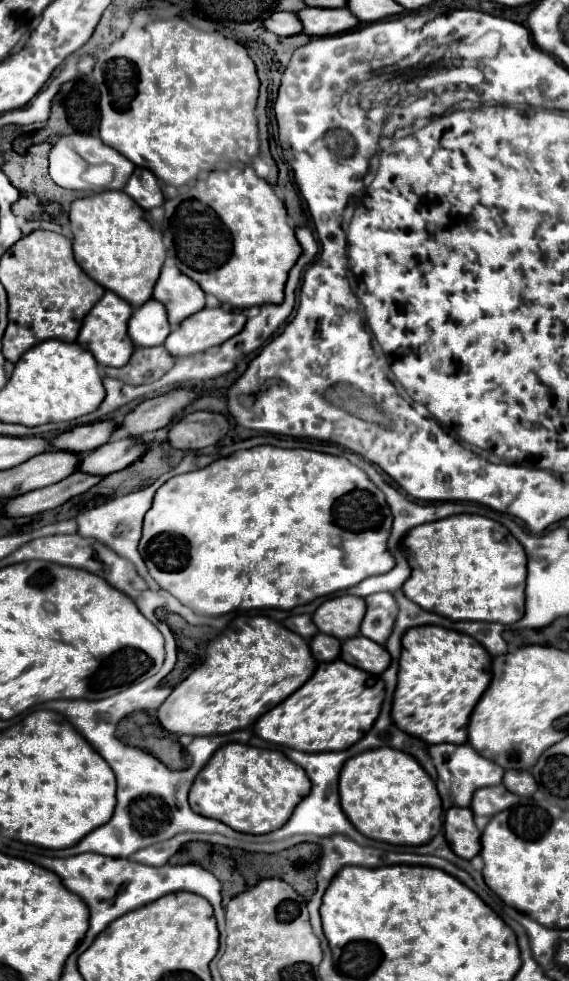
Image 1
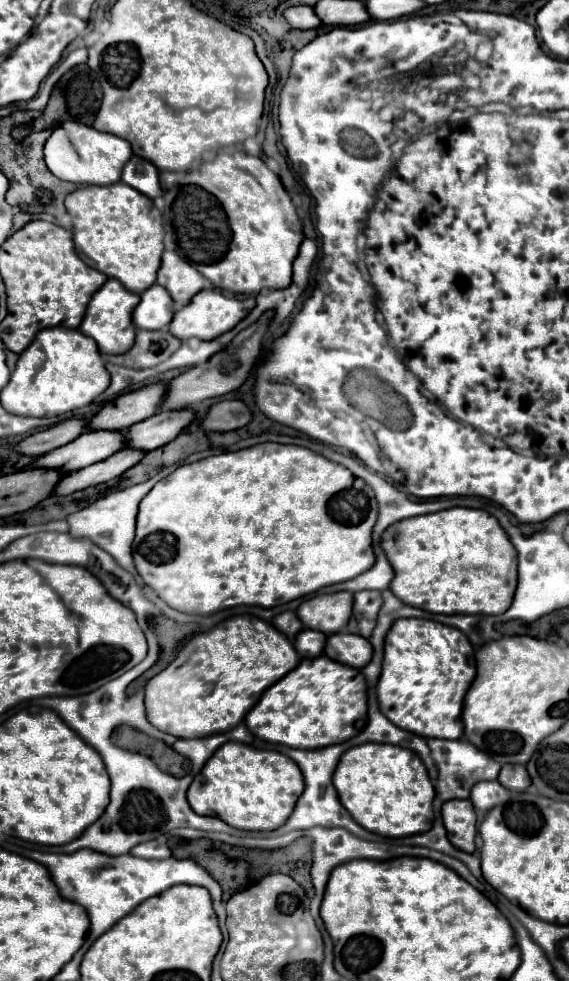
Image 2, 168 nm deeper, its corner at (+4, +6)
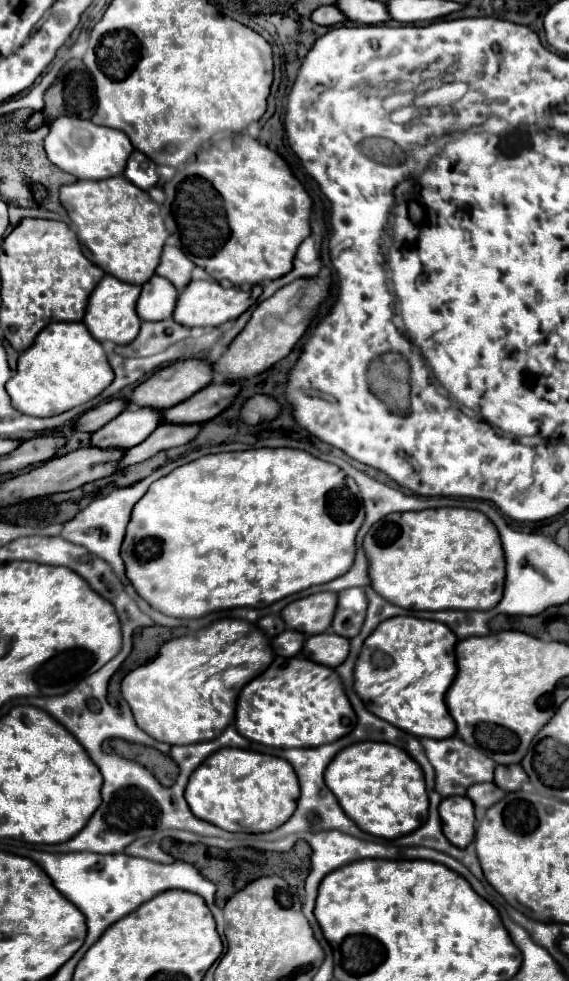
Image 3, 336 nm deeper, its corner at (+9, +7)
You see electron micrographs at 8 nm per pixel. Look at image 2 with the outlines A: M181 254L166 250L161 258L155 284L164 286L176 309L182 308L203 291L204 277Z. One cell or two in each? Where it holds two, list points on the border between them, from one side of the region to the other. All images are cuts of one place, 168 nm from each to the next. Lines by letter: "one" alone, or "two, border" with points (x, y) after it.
A: one

